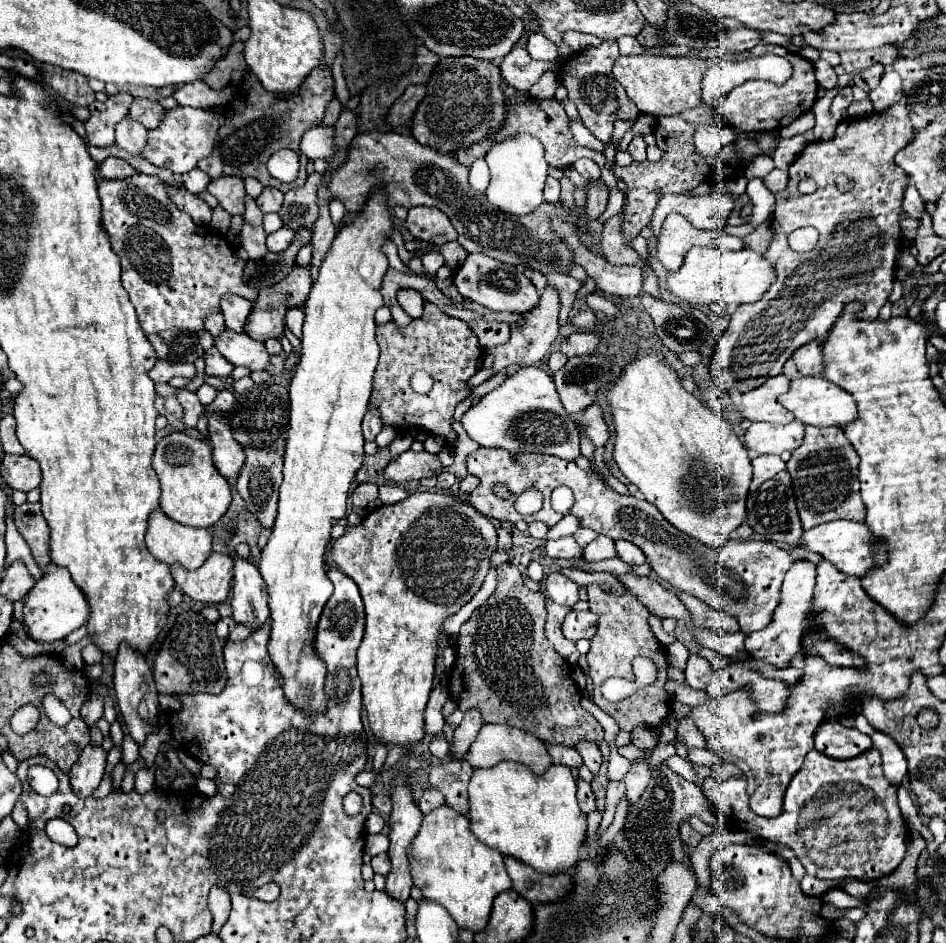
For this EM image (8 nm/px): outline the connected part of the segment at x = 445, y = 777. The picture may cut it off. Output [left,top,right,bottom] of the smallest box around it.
[429,759,473,813]

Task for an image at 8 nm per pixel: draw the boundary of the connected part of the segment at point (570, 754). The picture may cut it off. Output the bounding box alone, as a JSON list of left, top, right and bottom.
[547,745,583,767]

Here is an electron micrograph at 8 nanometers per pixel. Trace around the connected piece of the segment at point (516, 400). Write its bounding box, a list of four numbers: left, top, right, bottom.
[463,367,579,461]

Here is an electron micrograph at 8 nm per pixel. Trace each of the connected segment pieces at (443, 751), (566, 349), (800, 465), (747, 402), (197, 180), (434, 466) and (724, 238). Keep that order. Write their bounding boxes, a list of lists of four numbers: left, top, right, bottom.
[[429,737,449,759],[559,333,599,359],[787,427,865,531],[741,373,795,423],[181,167,211,193],[381,451,443,485],[655,213,743,271]]

